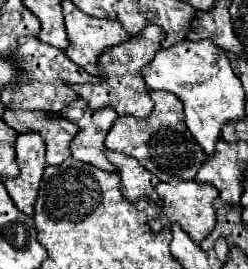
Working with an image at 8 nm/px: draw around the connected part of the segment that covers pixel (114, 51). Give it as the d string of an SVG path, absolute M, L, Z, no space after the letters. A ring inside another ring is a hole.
M149 24L149 26L145 26L137 36L131 36L127 42L117 44L117 46L113 46L113 48L105 48L105 50L101 52L101 56L99 56L99 70L101 70L103 74L101 74L101 80L99 80L97 84L69 84L69 86L71 86L81 98L85 98L85 100L91 104L91 108L111 106L111 108L117 110L117 114L131 114L131 116L135 116L135 118L147 118L147 116L151 114L151 110L153 110L153 104L151 104L151 98L147 96L147 86L145 86L143 78L141 78L141 68L153 60L155 52L161 48L161 40L163 40L161 28L155 26L155 24Z

